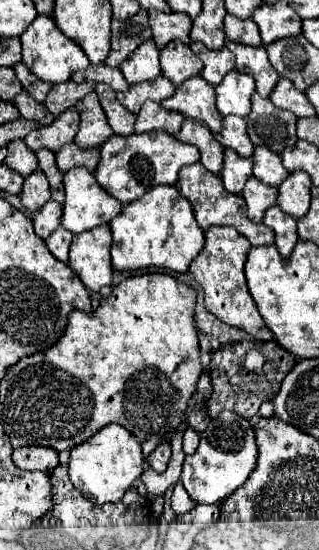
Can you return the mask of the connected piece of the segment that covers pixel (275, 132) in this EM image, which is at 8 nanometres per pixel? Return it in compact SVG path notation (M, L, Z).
M253 94L253 110L247 116L247 132L255 146L267 146L281 154L285 148L297 144L297 116L287 110L279 110L269 98Z

